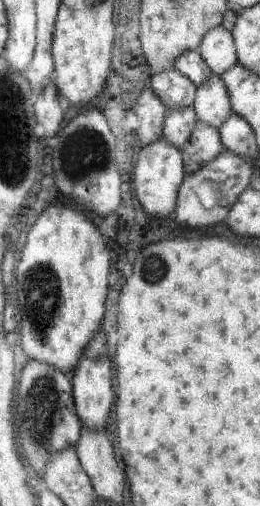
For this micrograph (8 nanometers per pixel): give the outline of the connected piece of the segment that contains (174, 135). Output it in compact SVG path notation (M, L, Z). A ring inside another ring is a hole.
M187 107L187 109L173 109L168 111L164 120L162 137L165 137L167 143L175 143L177 149L182 149L183 145L189 141L193 129L197 124L195 109Z

